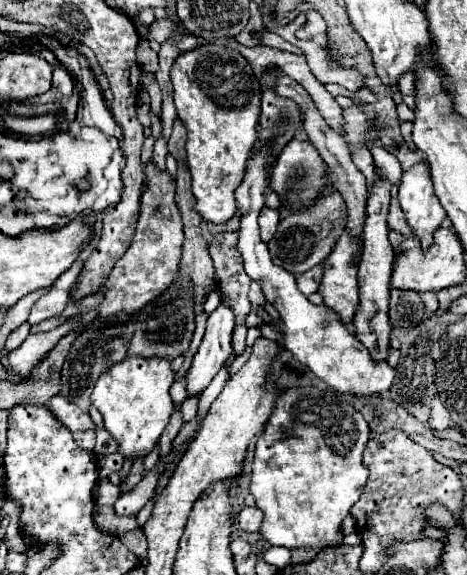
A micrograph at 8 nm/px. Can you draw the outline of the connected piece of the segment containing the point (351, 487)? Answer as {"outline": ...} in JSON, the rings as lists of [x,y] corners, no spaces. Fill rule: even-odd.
{"outline":[[[306,386],[282,392],[270,420],[264,426],[264,432],[258,436],[252,462],[250,492],[256,498],[256,506],[264,512],[264,520],[258,530],[260,536],[272,546],[286,546],[290,550],[322,550],[342,544],[342,520],[360,498],[368,480],[368,470],[362,466],[362,450],[368,442],[368,434],[370,428],[362,414],[358,414],[338,392],[330,388],[322,390],[316,386]]]}

